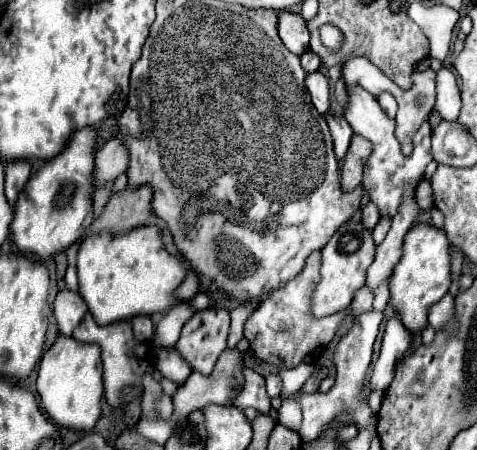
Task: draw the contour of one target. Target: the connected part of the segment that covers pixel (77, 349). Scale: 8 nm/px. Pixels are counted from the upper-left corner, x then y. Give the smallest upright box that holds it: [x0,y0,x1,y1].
[36,336,102,432]

